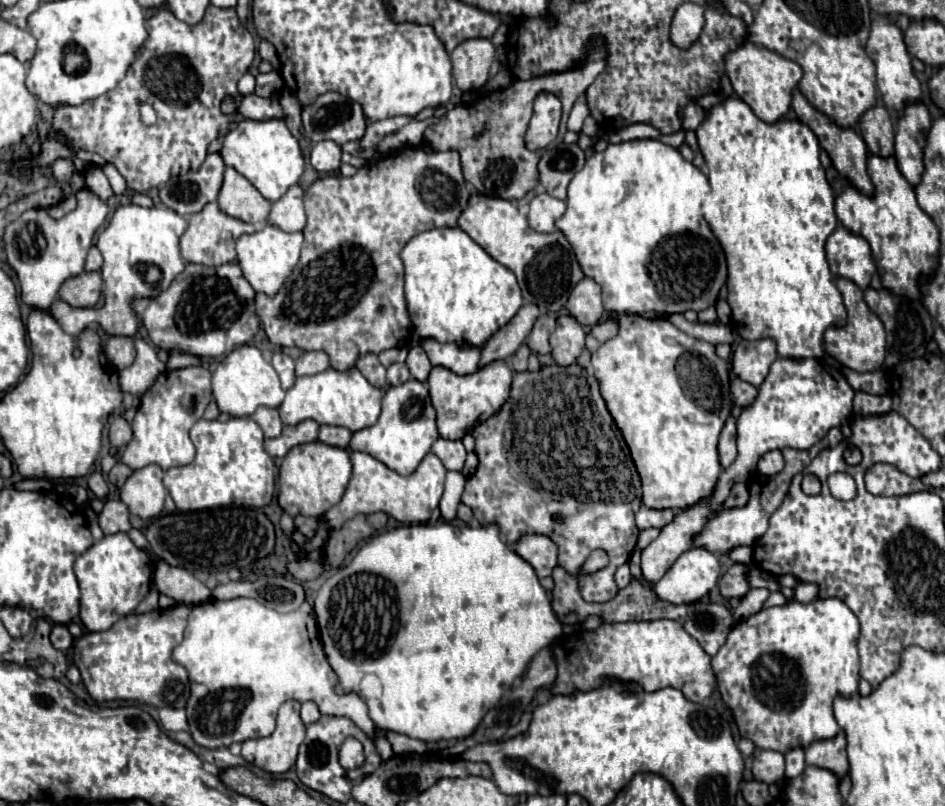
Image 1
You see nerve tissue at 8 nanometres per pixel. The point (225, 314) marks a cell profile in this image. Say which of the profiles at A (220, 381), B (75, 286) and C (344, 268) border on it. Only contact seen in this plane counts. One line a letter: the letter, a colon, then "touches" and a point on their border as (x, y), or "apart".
A: touches (235, 349)
B: apart
C: touches (257, 313)

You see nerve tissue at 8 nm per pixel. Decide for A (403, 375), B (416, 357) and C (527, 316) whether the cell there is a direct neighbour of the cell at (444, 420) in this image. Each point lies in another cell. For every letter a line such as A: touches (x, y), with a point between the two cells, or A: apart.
A: apart
B: touches (429, 374)
C: touches (493, 361)

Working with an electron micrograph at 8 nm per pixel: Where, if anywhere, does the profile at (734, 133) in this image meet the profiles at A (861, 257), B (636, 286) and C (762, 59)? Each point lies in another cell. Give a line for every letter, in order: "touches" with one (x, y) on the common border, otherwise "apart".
A: touches (825, 253)
B: touches (711, 228)
C: touches (755, 113)

